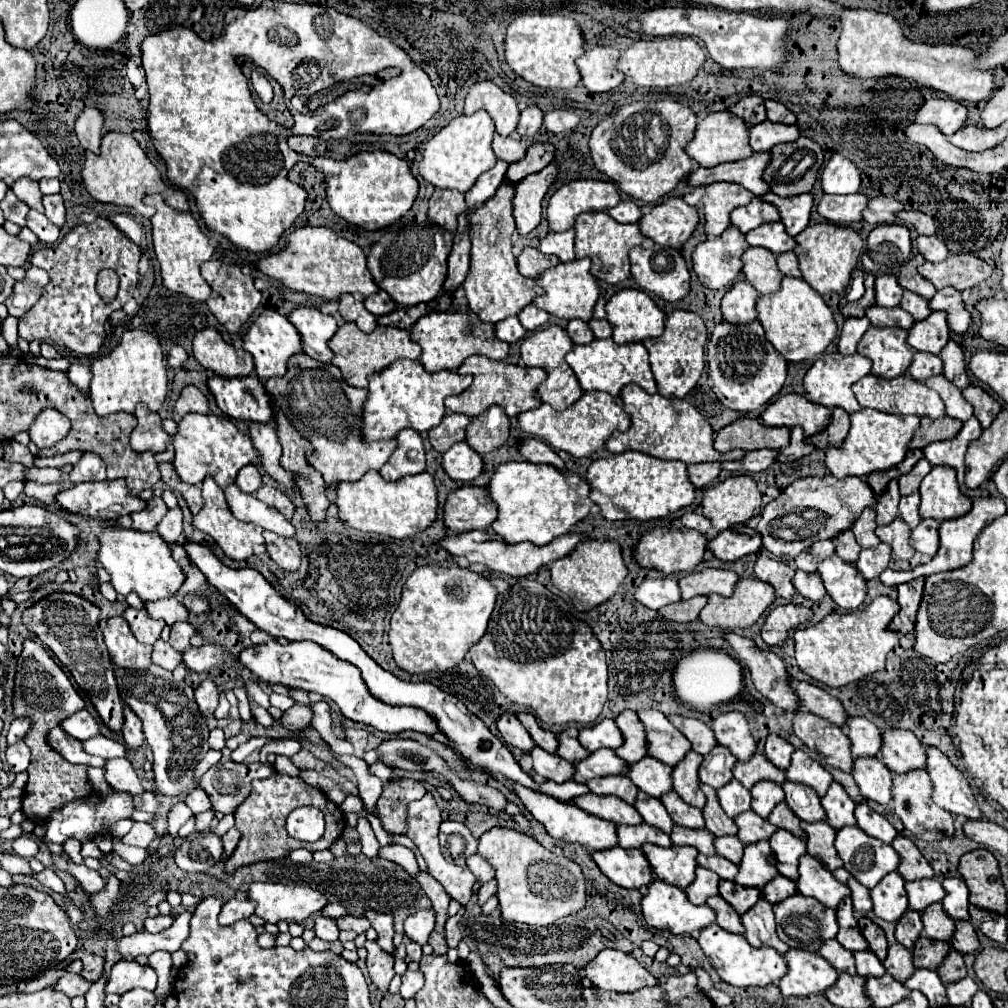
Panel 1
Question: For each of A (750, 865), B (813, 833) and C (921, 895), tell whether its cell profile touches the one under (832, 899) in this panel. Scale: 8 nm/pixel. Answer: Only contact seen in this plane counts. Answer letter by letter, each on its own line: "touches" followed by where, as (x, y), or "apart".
A: apart
B: touches (820, 862)
C: apart

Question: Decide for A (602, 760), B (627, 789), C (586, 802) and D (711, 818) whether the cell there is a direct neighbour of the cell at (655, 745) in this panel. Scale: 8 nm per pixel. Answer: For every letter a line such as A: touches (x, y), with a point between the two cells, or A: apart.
A: apart
B: apart
C: apart
D: apart

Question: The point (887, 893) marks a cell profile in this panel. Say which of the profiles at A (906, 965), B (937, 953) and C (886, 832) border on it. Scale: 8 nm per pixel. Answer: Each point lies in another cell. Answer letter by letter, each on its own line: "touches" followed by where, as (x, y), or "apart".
A: touches (885, 920)
B: apart
C: apart

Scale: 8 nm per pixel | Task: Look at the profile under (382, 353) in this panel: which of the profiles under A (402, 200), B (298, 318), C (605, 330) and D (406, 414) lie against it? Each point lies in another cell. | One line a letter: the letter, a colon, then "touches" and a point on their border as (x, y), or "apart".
A: apart
B: touches (331, 348)
C: apart
D: touches (389, 366)

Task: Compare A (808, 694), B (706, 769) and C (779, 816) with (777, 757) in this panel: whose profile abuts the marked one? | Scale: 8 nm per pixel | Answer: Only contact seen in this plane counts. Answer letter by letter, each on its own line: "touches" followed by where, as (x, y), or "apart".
A: apart
B: apart
C: apart

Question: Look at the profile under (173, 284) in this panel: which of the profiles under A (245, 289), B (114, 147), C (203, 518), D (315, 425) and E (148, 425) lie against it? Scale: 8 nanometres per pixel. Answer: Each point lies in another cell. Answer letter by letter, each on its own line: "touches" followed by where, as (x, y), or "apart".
A: touches (206, 280)
B: touches (164, 201)
C: apart
D: apart
E: apart

